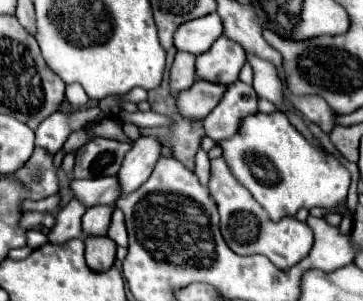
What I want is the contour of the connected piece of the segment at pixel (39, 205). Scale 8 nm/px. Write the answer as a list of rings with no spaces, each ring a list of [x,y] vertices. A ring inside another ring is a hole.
[[[53,194],[53,196],[49,196],[45,200],[39,200],[39,202],[25,202],[25,208],[37,210],[37,212],[53,212],[59,206],[59,200],[61,200],[61,196]]]

